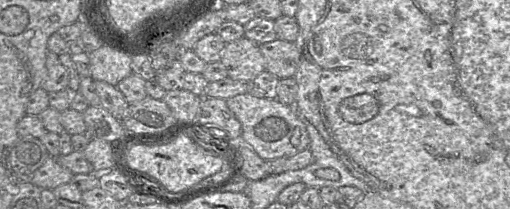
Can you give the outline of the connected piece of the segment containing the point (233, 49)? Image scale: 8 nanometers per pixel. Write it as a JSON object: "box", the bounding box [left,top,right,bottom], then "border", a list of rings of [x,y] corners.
{"box":[220,36,266,82],"border":[[[245,36],[226,43],[220,61],[227,70],[227,77],[241,82],[250,82],[266,70],[265,58],[261,53],[260,45]]]}

